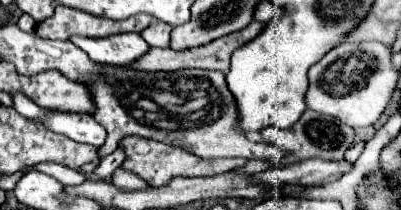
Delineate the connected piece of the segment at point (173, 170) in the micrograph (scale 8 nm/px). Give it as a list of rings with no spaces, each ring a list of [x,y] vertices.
[[[127,136],[119,146],[125,148],[125,162],[121,164],[125,170],[131,170],[135,174],[139,174],[149,186],[163,186],[167,184],[173,176],[215,176],[215,174],[223,174],[223,172],[229,172],[233,168],[239,168],[245,164],[245,160],[241,158],[219,158],[219,160],[203,160],[179,146],[167,146],[167,144],[161,144],[161,142],[155,142],[155,140],[145,140],[147,142],[147,150],[145,152],[139,152],[137,150],[137,144],[139,144],[141,138],[135,138],[135,136]]]

